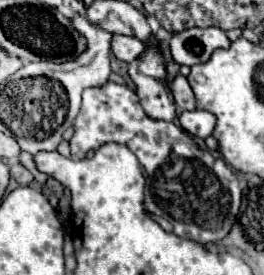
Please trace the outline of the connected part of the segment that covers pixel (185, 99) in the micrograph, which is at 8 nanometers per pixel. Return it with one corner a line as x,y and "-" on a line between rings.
178,75
172,83
170,83
170,89
174,93
174,99
176,99
176,107
180,111
194,111
196,109
196,97
194,97
194,91
188,83
188,79
184,75

